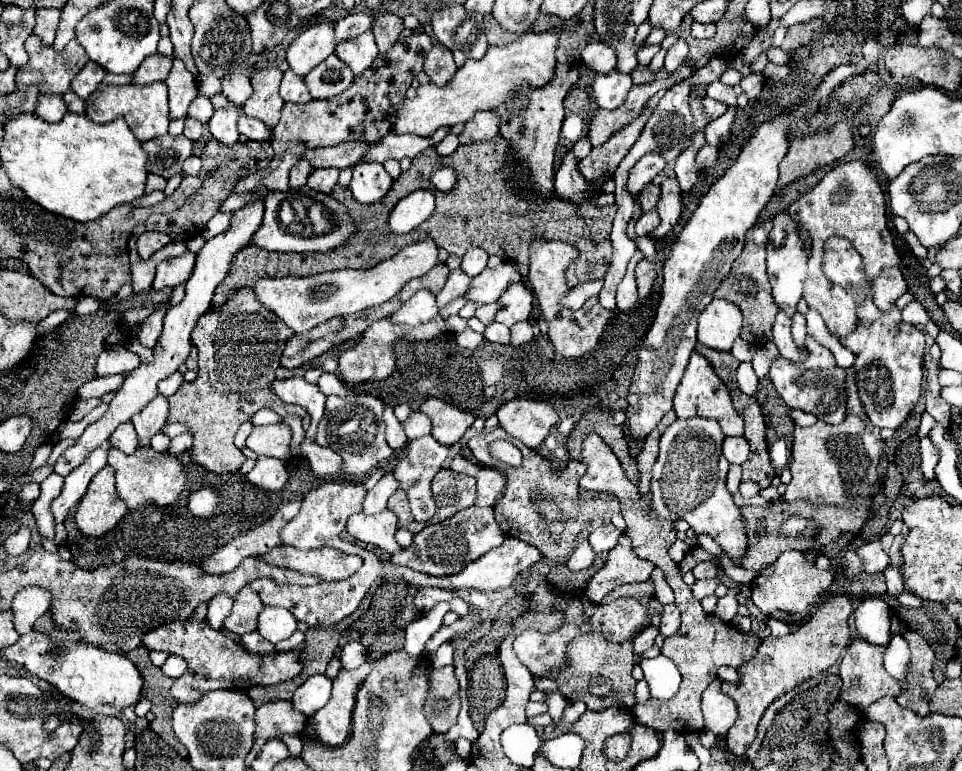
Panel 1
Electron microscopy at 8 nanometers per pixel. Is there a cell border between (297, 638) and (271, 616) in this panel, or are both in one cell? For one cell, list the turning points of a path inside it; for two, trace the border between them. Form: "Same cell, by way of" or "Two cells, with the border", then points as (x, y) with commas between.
Two cells, with the border (275, 644), (278, 644), (280, 641), (283, 641), (284, 639), (288, 639), (288, 637), (291, 637), (297, 630)

